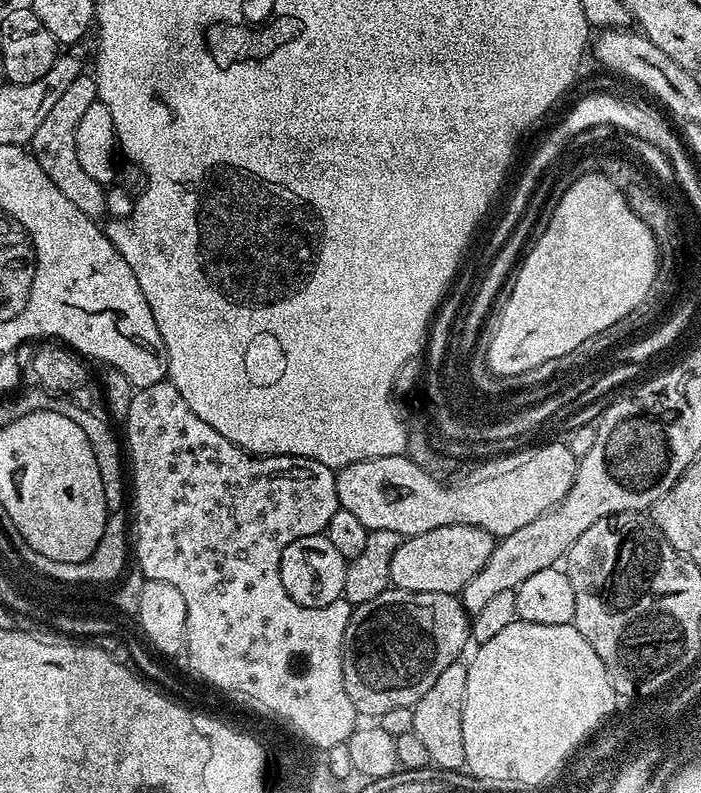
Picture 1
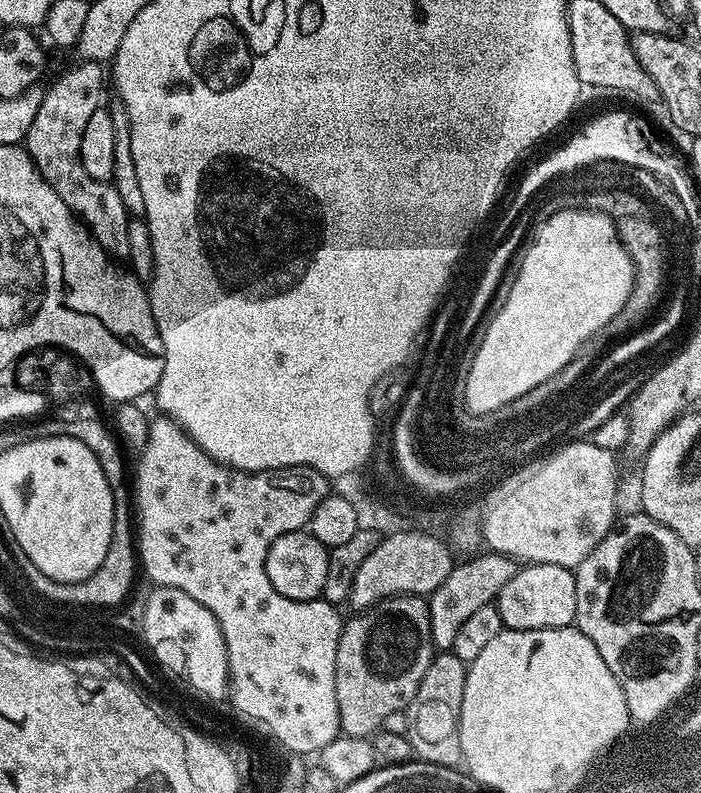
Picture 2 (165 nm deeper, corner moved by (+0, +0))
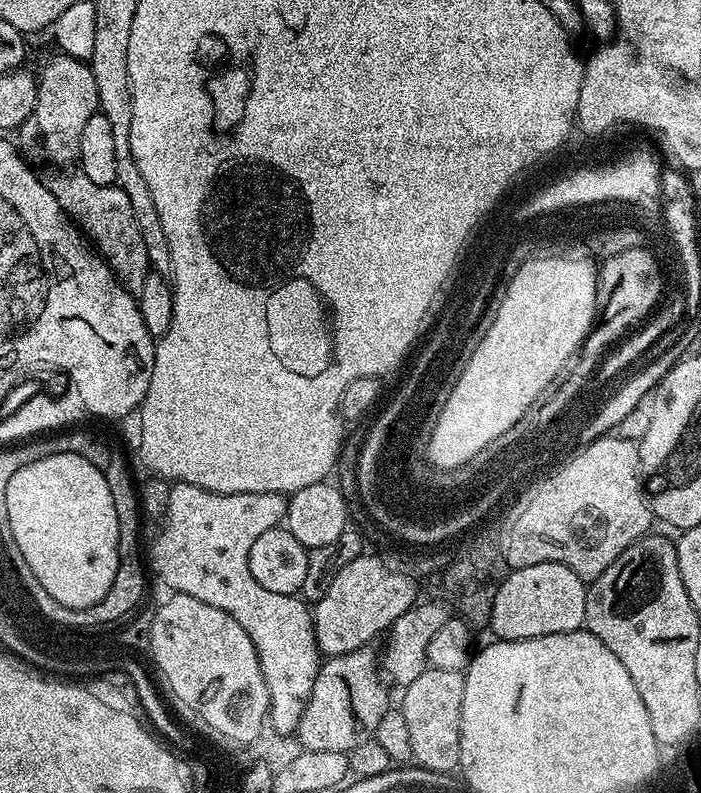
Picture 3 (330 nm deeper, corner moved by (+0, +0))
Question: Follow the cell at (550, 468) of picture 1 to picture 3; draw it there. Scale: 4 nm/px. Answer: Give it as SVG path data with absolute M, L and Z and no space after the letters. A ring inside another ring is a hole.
M615 434L601 436L600 439L596 439L592 444L586 445L582 450L571 455L565 461L562 470L555 472L551 479L536 484L536 488L532 488L532 491L528 492L528 496L524 496L524 500L520 500L520 504L515 504L515 510L516 512L503 517L504 529L501 530L500 534L498 533L499 545L504 552L509 569L538 566L539 564L561 564L570 570L574 570L574 574L578 574L580 579L585 582L597 580L606 570L606 566L610 566L610 562L614 562L614 558L618 558L618 554L622 554L622 550L626 550L643 536L649 535L651 528L648 527L654 524L652 509L648 507L648 498L640 475L640 449L637 441L623 440L621 436Z

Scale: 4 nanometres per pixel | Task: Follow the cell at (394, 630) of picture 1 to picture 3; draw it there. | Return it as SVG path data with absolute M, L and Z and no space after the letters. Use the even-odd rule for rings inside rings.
M371 647L359 648L341 656L327 657L321 663L314 690L295 730L304 750L334 750L350 754L362 746L362 742L375 737L378 722L382 722L382 714L390 711L390 704L377 653L375 656L372 651Z

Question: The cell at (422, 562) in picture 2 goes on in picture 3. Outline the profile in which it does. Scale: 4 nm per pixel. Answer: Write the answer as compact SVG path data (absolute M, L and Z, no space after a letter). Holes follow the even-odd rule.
M362 554L343 568L334 578L334 586L326 590L326 598L315 601L316 641L325 657L341 656L359 648L367 648L381 632L387 633L399 616L417 603L413 577L389 566L379 555Z

